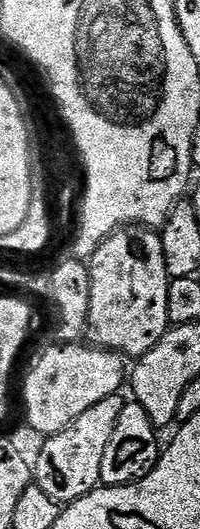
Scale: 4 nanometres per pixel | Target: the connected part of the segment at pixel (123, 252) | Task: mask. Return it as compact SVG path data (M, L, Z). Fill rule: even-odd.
M123 225L112 235L108 235L96 247L96 251L88 259L90 271L90 306L88 307L88 323L85 336L89 344L110 349L122 354L126 359L143 357L171 328L168 315L168 287L172 278L168 275L168 267L164 263L164 247L162 238L153 229L145 225Z

